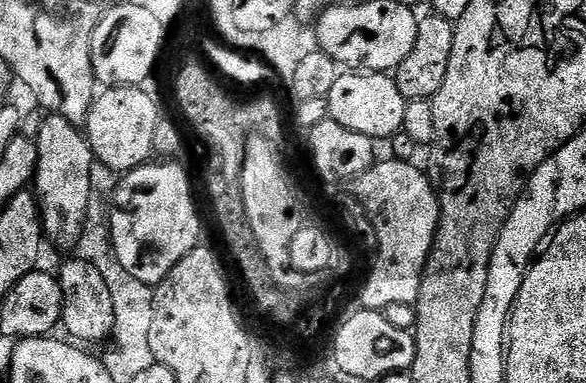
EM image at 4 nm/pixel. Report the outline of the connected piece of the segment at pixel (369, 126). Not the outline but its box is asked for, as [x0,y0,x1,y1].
[329,73,406,140]

